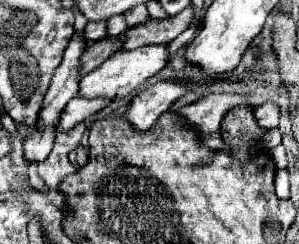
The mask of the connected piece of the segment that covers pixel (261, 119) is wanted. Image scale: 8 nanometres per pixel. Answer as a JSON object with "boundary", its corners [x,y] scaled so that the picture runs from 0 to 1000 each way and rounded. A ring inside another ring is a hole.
{"boundary":[[[890,414],[883,430],[856,439],[849,471],[856,471],[870,520],[890,520],[890,529],[916,529],[916,520],[930,520],[936,447],[930,447],[930,430],[923,430],[916,414]]]}

